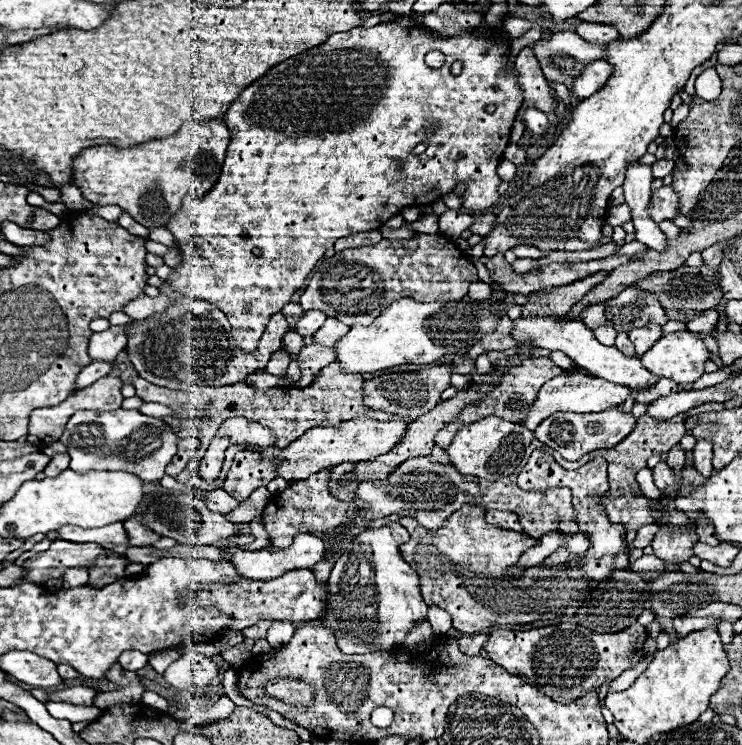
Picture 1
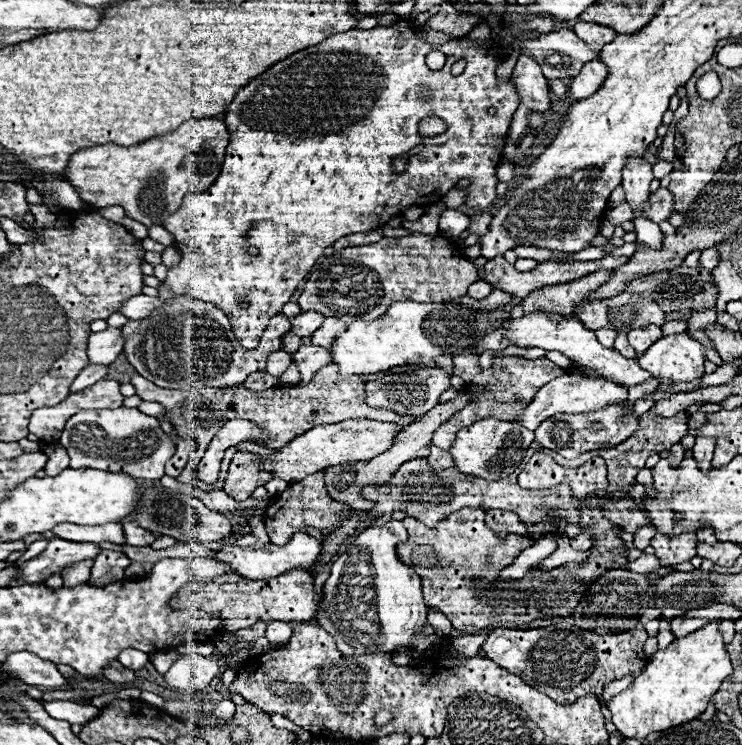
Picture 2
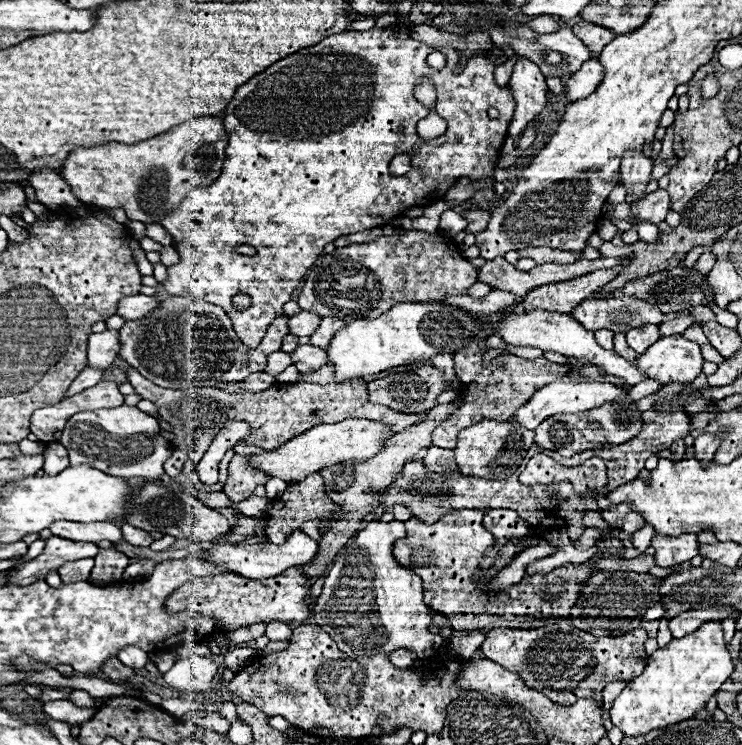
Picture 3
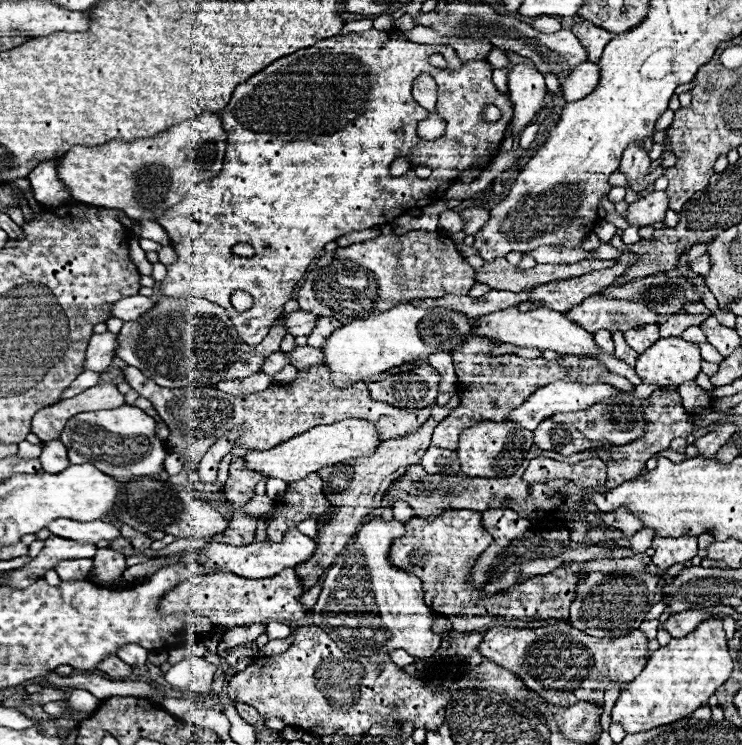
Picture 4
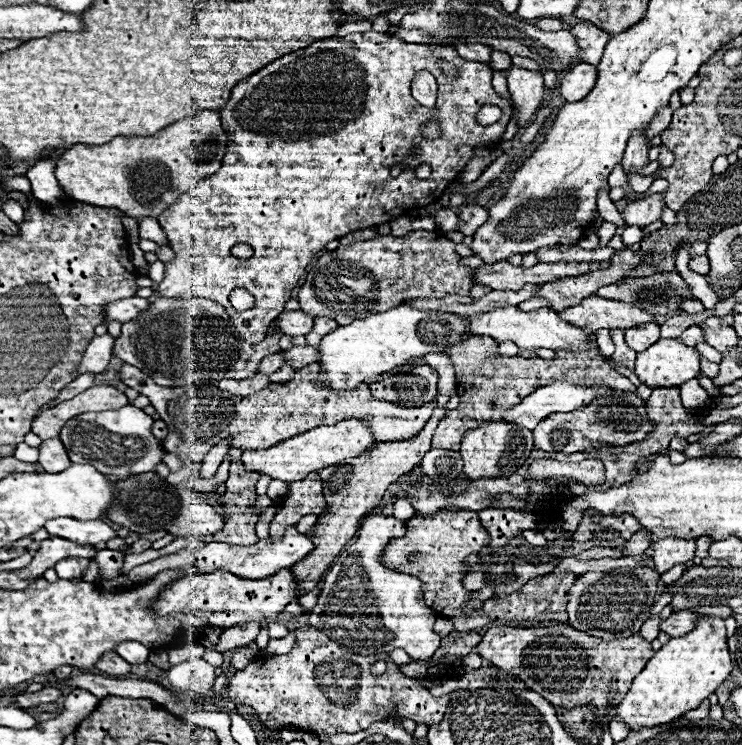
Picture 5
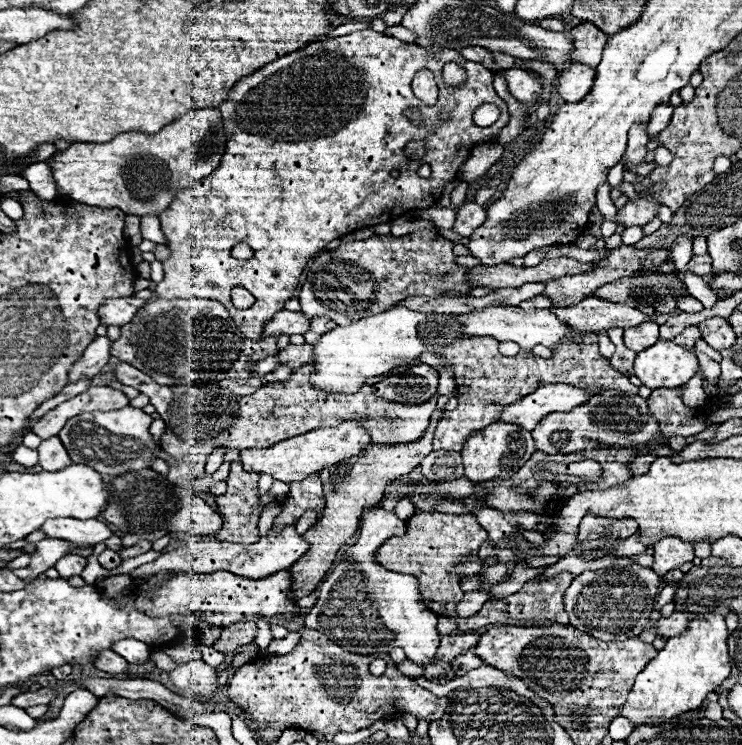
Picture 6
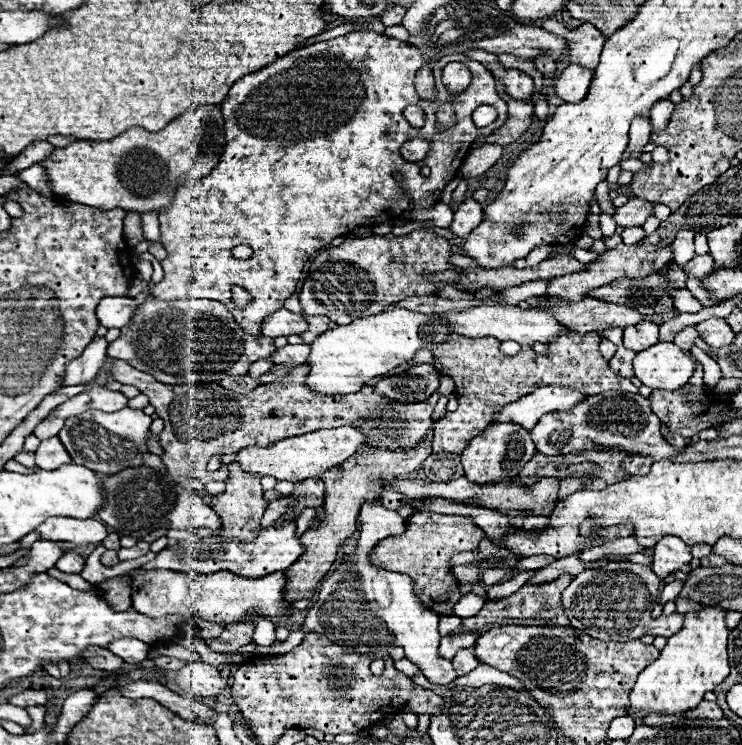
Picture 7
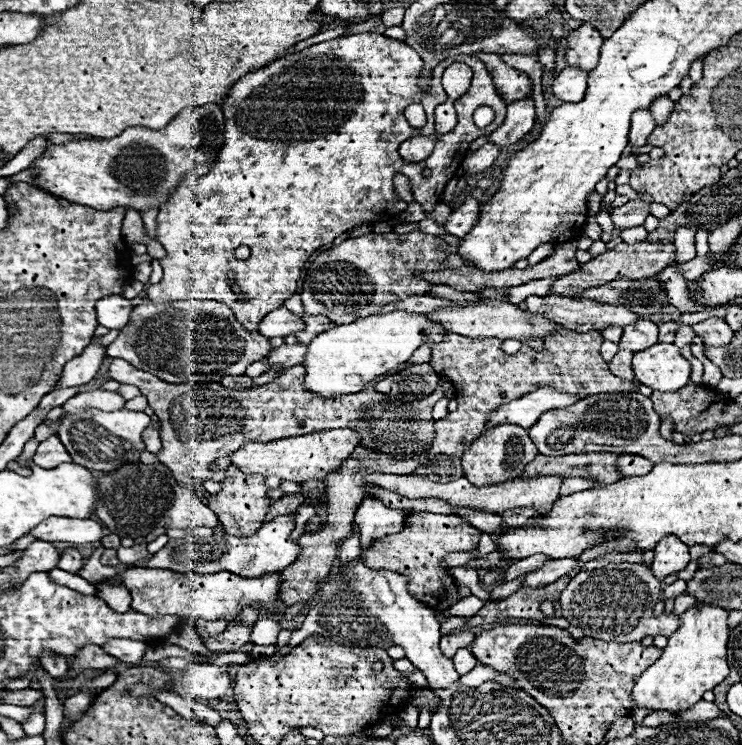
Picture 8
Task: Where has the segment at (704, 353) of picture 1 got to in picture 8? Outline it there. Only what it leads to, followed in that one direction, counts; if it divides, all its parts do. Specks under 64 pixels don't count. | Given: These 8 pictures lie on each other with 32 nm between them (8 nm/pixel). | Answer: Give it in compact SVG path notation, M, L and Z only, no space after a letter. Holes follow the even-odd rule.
M664 342L636 352L632 368L642 384L660 392L680 390L688 384L692 374L692 364L680 354L680 348Z

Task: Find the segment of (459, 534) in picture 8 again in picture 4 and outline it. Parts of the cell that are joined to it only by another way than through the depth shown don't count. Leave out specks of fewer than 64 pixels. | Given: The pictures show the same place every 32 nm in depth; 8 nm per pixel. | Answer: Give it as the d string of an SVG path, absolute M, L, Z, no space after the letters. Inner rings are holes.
M448 510L448 512L440 514L434 522L426 522L422 518L412 518L406 524L408 524L406 536L396 540L392 544L392 548L390 548L392 564L422 578L422 584L424 584L424 602L434 612L446 614L446 616L470 616L470 628L462 628L464 632L466 630L478 630L478 628L484 628L484 626L488 626L488 628L492 628L492 626L538 628L538 626L550 624L552 620L568 620L568 608L570 608L570 604L574 600L576 584L580 582L580 578L586 576L586 572L574 572L570 568L556 568L550 574L528 578L526 582L518 584L516 588L512 588L508 592L494 594L490 598L480 598L482 588L470 588L466 580L468 580L476 560L480 558L480 554L494 542L494 538L482 526L482 512L478 512L478 510Z

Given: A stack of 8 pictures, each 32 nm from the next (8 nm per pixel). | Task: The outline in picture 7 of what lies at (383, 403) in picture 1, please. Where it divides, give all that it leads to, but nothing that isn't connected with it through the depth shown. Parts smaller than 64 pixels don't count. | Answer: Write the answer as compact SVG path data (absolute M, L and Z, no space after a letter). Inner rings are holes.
M416 364L402 374L384 378L378 386L374 386L374 390L376 394L396 402L420 402L438 390L438 378L440 374L434 366Z

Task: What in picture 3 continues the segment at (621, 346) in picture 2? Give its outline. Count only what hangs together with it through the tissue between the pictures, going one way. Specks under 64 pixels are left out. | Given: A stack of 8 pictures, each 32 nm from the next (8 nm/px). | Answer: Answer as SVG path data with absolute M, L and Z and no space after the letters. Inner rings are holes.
M616 334L616 336L614 336L614 350L620 352L626 360L636 360L636 356L638 356L638 354L626 344L626 336L624 336L624 334Z

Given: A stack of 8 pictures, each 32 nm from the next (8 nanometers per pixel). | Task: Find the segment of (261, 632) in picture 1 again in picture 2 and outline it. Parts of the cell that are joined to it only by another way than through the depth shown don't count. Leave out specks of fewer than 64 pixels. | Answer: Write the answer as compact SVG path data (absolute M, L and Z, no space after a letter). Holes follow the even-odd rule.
M256 622L256 624L250 626L250 628L242 628L242 630L236 632L234 636L240 638L242 642L252 642L252 640L262 638L264 632L266 632L266 628L268 628L268 622Z

